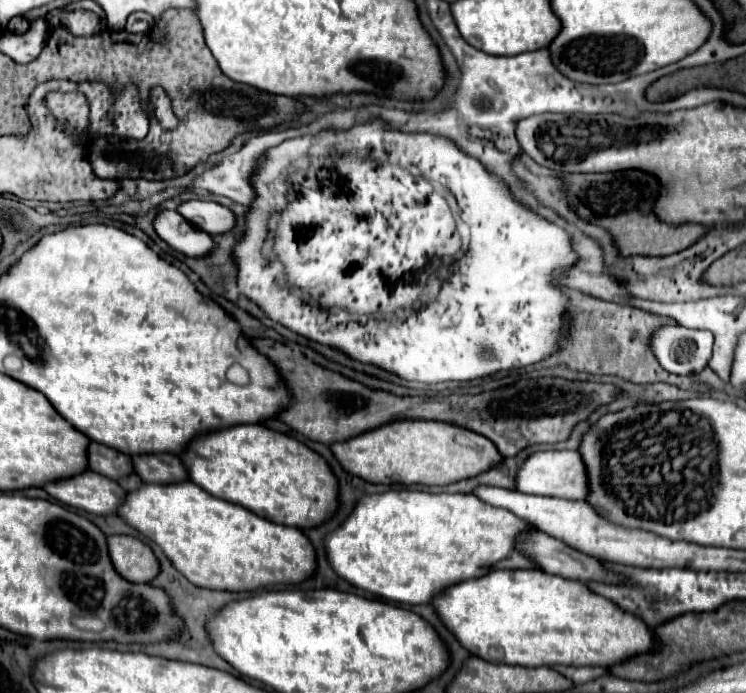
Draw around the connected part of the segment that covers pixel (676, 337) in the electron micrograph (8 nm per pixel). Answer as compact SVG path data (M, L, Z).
M661 325L651 335L651 351L661 367L675 375L693 375L707 367L713 333L681 325Z

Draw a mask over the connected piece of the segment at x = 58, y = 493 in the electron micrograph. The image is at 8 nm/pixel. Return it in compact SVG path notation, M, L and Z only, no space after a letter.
M81 471L73 477L49 481L43 489L57 501L95 515L113 513L125 499L125 491L105 475Z

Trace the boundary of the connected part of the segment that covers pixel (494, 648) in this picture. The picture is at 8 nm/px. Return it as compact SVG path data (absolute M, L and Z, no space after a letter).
M493 569L487 575L455 583L437 591L429 603L439 615L441 623L457 637L457 641L473 655L489 663L509 663L523 667L539 665L597 665L609 667L629 655L643 653L653 647L651 629L633 615L617 609L605 597L587 591L583 583L567 581L563 577L539 569Z

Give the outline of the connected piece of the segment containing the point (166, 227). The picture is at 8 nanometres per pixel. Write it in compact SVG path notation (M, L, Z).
M159 211L153 219L153 227L169 247L189 257L207 255L213 245L211 237L205 231L193 227L177 211Z

